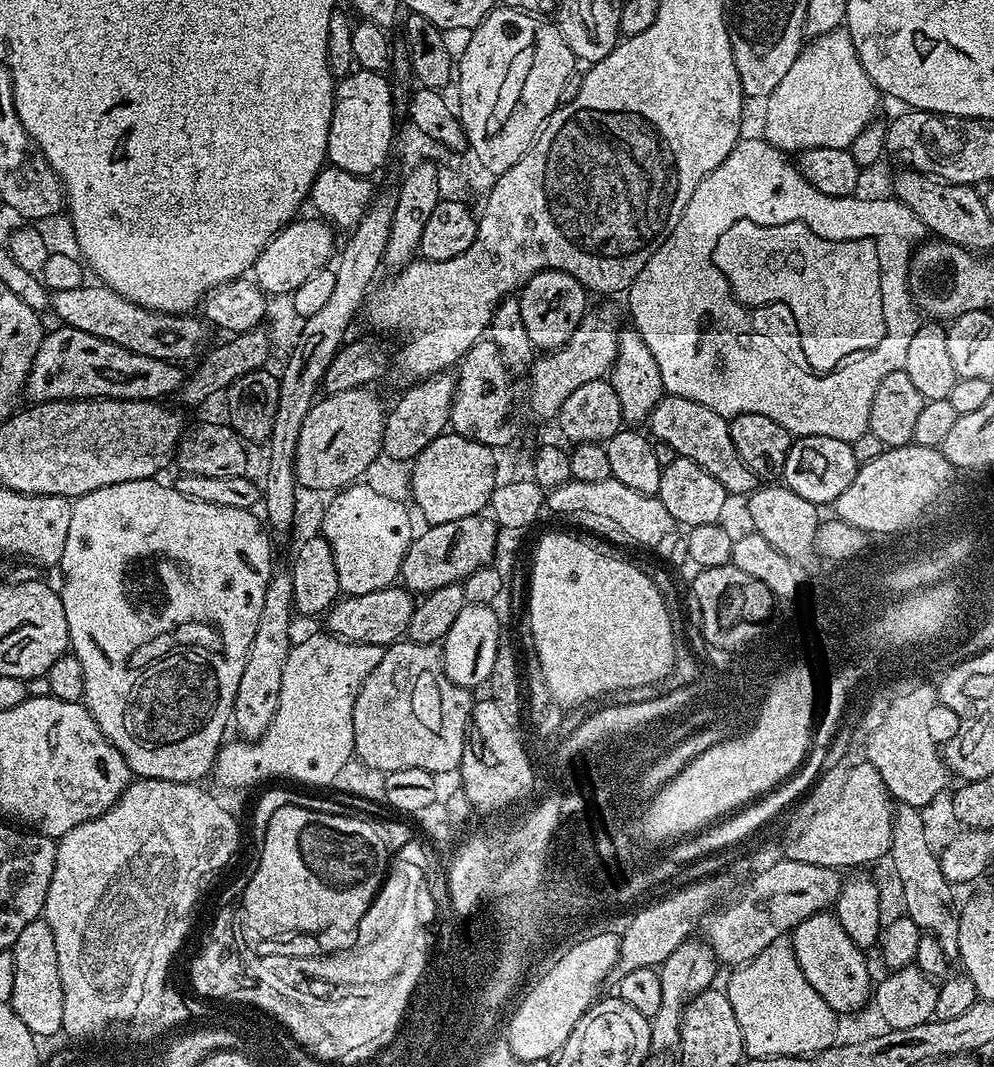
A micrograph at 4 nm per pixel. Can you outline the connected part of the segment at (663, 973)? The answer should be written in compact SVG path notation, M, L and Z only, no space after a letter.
M689 938L682 942L666 958L663 964L659 965L660 981L662 982L662 1006L658 1006L658 1014L651 1017L652 1046L656 1050L675 1049L680 1042L680 1027L684 1017L684 1008L699 992L713 987L716 981L716 968L718 961L711 946L700 938Z

